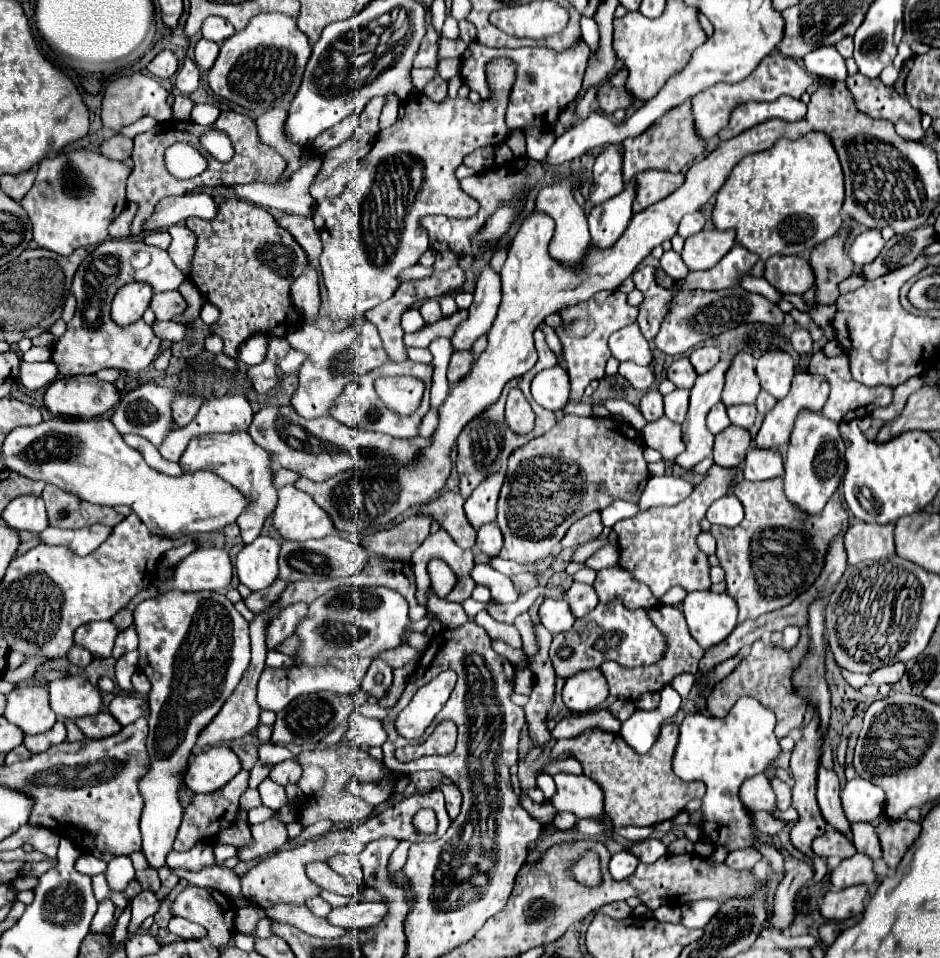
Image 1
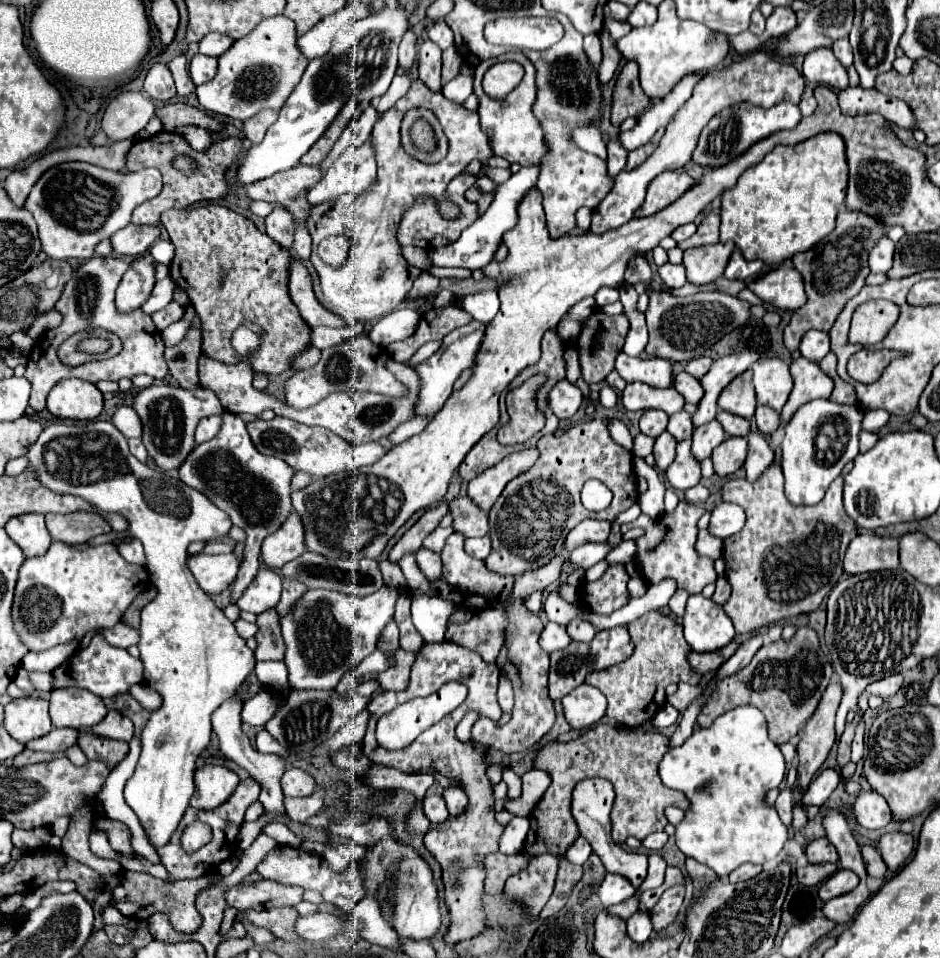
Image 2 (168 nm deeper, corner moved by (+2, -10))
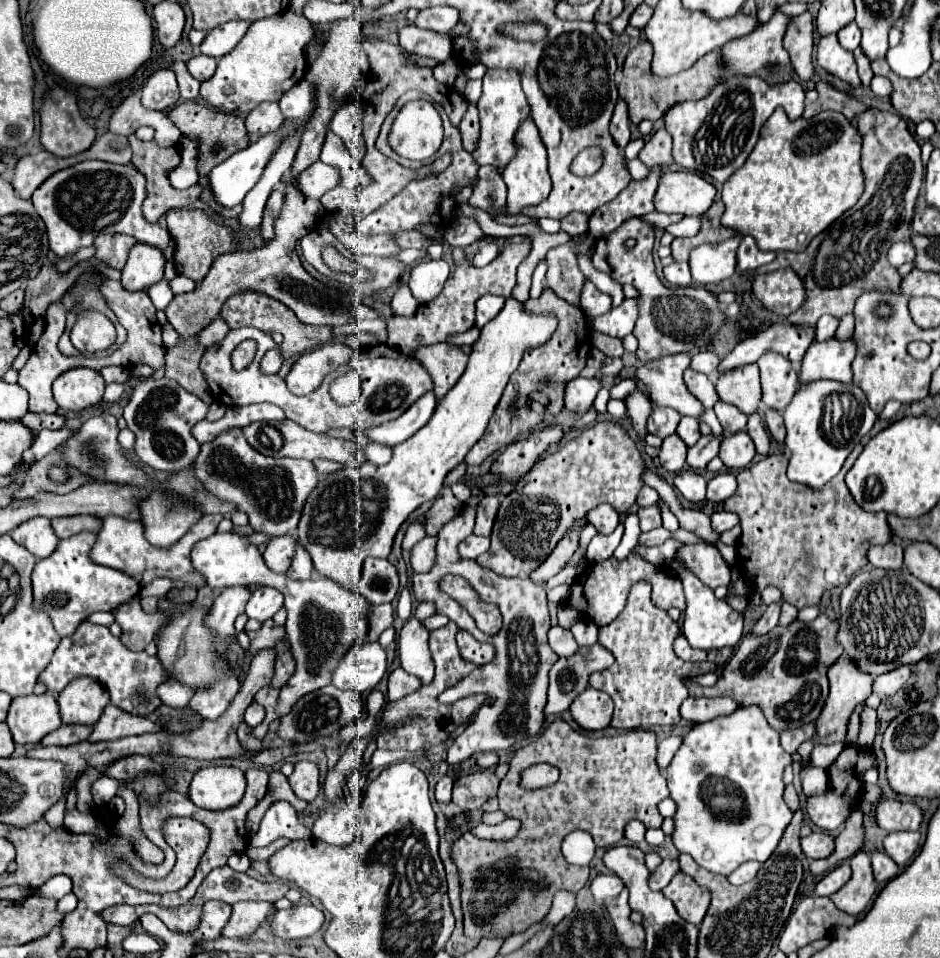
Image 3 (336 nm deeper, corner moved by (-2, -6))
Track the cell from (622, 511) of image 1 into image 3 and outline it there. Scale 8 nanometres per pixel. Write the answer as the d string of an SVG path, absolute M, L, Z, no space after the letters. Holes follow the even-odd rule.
M644 486L642 490L640 490L640 494L638 494L638 506L652 506L652 504L656 504L660 500L660 496L658 496L658 492L654 490L654 488L650 488L650 486Z

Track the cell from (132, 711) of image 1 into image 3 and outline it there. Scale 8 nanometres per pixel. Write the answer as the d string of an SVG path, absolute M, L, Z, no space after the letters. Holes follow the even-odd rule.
M106 706L100 720L94 724L94 732L90 734L88 742L100 740L118 740L126 736L140 736L146 732L160 732L162 726L148 720L148 718L130 718L122 714L116 706Z

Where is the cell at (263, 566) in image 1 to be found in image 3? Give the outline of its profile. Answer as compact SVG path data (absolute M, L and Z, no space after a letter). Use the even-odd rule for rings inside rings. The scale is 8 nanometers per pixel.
M258 586L252 590L252 596L246 604L246 614L248 618L256 618L258 622L270 620L280 608L282 608L282 594L274 588L268 586Z

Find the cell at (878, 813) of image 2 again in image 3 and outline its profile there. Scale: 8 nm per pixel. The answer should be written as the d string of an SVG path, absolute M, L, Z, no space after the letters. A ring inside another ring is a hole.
M882 800L876 804L876 824L888 832L918 830L922 822L922 810L914 802Z

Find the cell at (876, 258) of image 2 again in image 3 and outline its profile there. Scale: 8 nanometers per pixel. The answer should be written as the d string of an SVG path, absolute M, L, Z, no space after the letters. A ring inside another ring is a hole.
M898 242L898 244L894 244L890 250L888 250L888 260L890 260L890 264L892 266L902 266L902 264L906 264L906 262L912 262L916 258L916 250L914 250L914 246L912 244L908 244L908 242Z

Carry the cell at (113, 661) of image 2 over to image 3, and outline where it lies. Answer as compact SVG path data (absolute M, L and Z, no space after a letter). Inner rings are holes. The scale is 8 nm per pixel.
M84 620L70 638L62 638L50 666L42 672L40 680L48 686L52 696L58 696L60 690L64 690L66 684L78 676L96 678L108 690L110 702L130 716L148 716L162 706L156 688L168 680L168 674L156 656L128 650L120 638L110 634L108 626L98 626L88 620Z

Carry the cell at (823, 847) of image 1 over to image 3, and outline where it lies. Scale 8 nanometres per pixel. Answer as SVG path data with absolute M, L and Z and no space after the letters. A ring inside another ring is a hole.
M812 832L810 836L802 838L802 850L808 858L828 858L834 852L834 838L826 832Z

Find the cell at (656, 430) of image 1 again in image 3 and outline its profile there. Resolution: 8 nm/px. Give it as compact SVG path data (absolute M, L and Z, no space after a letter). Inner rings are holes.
M672 434L672 436L664 438L660 454L658 454L660 464L668 472L680 472L686 466L686 450L688 450L688 446L680 440L678 434Z

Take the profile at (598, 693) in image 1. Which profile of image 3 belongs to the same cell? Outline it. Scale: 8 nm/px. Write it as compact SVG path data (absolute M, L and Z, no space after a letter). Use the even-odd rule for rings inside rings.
M586 688L570 706L572 718L584 730L604 730L612 720L612 698L606 692Z

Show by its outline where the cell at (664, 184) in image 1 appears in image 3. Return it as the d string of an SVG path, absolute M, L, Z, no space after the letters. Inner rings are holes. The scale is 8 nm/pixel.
M666 172L660 178L654 206L660 212L702 216L714 202L716 188L694 172Z

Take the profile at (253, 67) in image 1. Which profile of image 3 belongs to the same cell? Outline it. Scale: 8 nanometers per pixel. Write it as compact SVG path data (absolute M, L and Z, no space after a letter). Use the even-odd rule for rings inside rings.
M290 10L254 22L246 32L246 38L238 44L238 50L220 58L214 76L200 84L200 96L216 110L230 114L248 114L262 102L278 102L282 94L286 94L306 74L304 50L312 34L312 24Z

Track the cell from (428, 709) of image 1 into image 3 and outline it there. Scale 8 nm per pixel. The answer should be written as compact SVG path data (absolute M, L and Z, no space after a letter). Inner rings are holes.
M464 504L460 508L460 512L440 528L440 532L436 536L438 538L436 562L430 568L430 572L412 576L412 590L414 590L414 596L418 602L432 602L436 606L436 612L446 614L452 622L458 624L458 628L468 630L476 640L488 642L496 650L492 662L472 670L468 676L464 676L460 680L460 686L446 688L438 696L440 704L452 704L458 698L466 698L476 692L482 692L492 700L490 704L488 702L482 704L482 708L478 710L476 722L470 724L448 748L450 764L458 764L478 752L508 750L512 744L538 734L542 728L542 722L544 722L542 708L546 706L548 672L554 666L554 662L558 660L556 652L548 646L548 640L546 640L546 634L550 630L550 616L548 616L544 588L526 576L524 578L522 576L516 576L516 578L498 576L498 574L478 566L478 562L468 562L468 560L458 558L456 546L458 546L460 538L466 538L472 534L474 518L476 518L476 508L470 508L468 504ZM446 574L464 576L470 584L474 584L474 590L480 594L480 598L484 602L494 602L500 608L502 628L498 634L488 636L488 634L480 632L476 628L474 620L470 618L470 614L464 608L460 608L452 598L446 598L442 594L442 590L438 590L438 578L446 576ZM508 658L510 658L510 664L508 664ZM524 670L526 670L526 674L524 674Z

